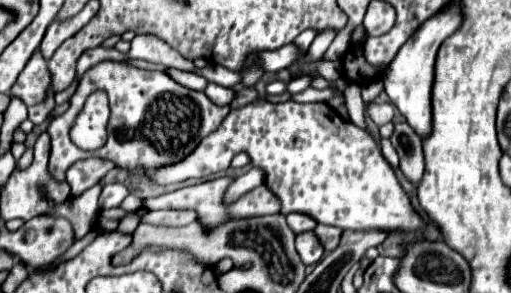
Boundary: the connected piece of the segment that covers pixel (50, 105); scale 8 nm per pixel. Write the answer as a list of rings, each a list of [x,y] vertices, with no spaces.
[[[48,92],[42,104],[36,104],[36,106],[28,108],[28,118],[30,118],[36,126],[40,126],[42,122],[46,122],[46,120],[48,120],[48,116],[50,116],[50,112],[52,112],[54,108],[56,108],[54,92]]]

